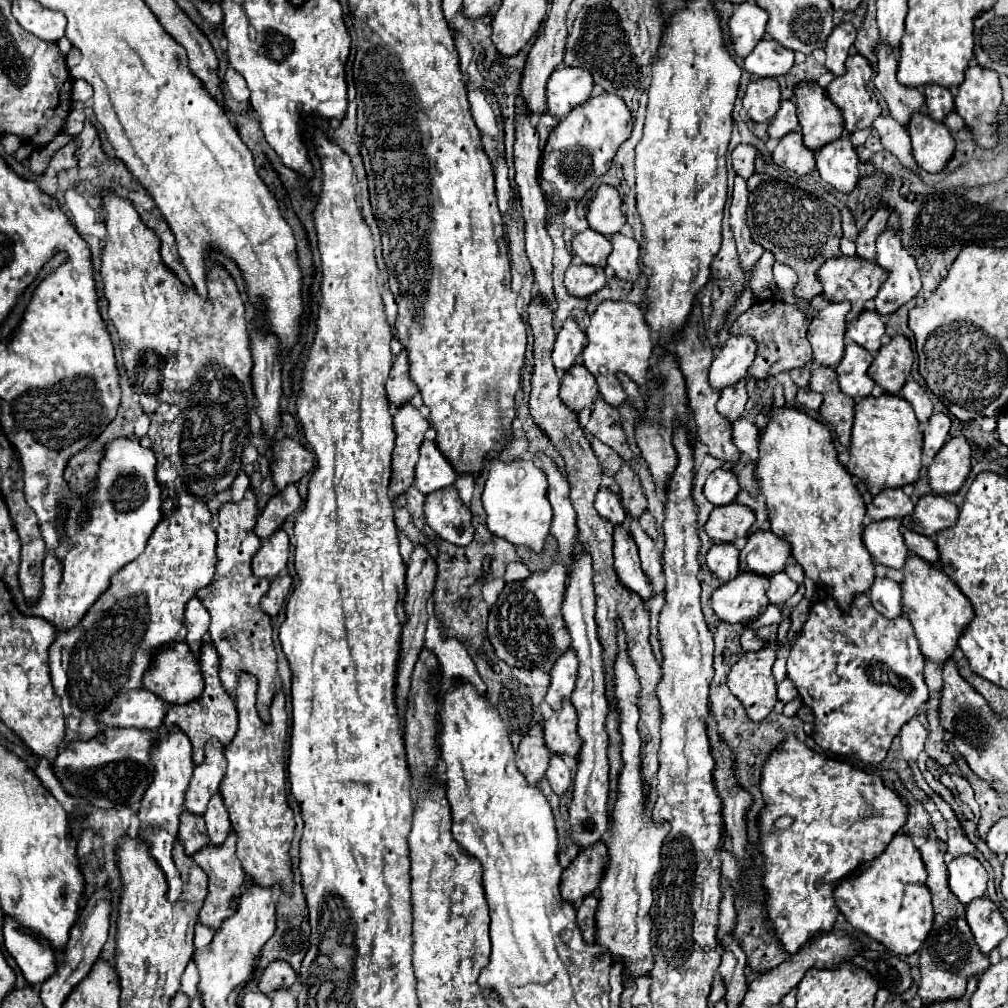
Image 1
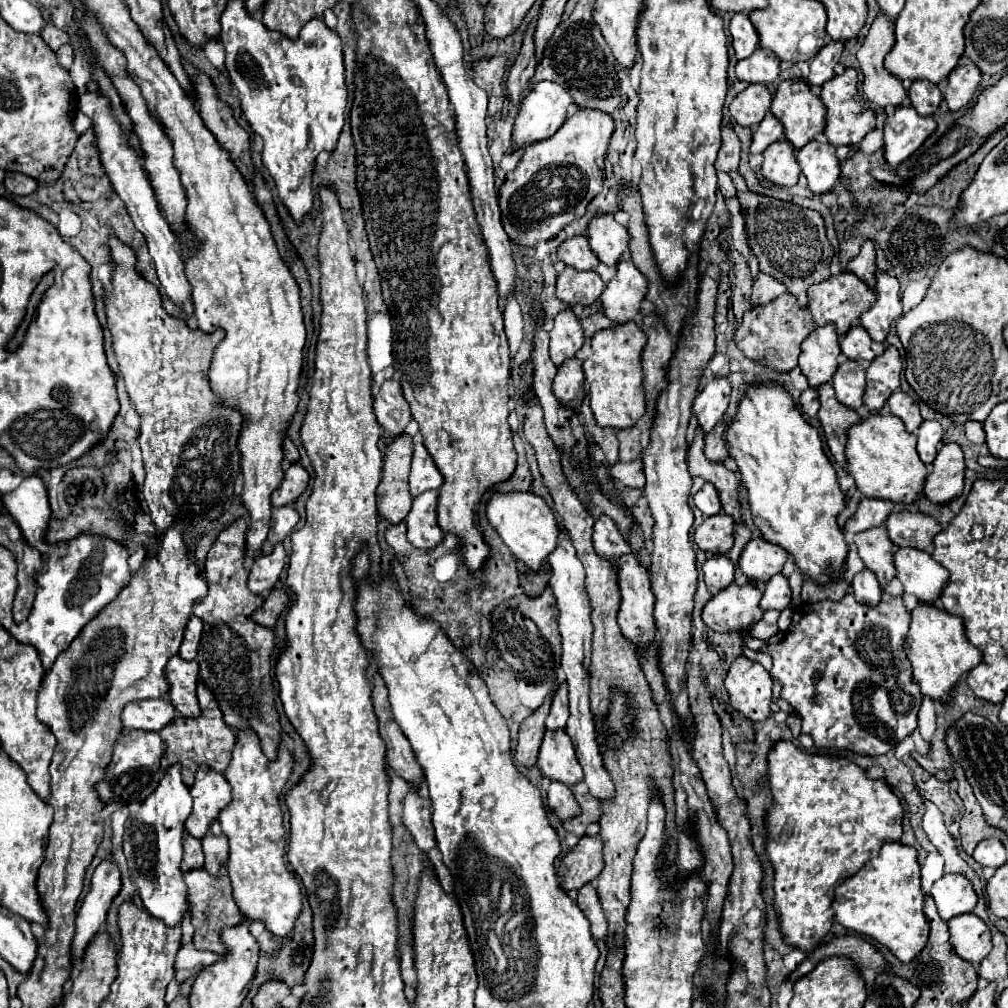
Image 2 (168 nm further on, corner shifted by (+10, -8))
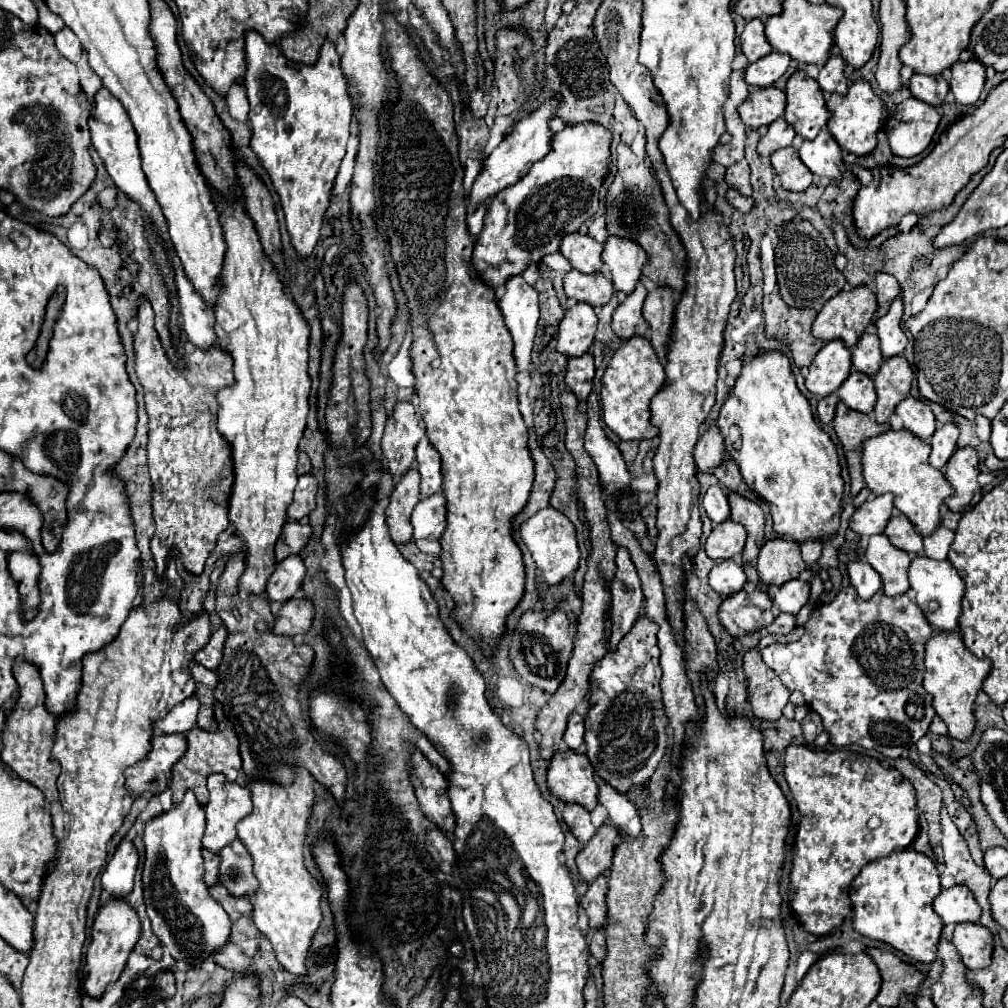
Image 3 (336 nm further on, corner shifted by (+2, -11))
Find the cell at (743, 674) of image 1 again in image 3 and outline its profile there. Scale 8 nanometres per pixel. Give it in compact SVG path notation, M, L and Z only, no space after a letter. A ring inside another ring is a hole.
M749 649L743 655L743 671L749 679L749 703L755 717L765 721L777 721L783 707L789 702L790 691L767 665L763 665L761 653Z

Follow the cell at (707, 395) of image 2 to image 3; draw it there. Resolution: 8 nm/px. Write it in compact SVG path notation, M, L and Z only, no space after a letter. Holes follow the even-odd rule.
M715 425L705 429L697 441L697 447L695 447L697 467L701 471L713 471L727 459L729 459L729 455L725 451L723 437L719 435L719 429Z

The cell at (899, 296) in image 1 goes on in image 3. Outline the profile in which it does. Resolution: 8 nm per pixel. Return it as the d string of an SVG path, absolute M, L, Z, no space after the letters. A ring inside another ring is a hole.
M897 297L891 303L891 309L887 311L887 315L883 315L877 321L877 335L881 339L881 353L885 359L903 353L907 345L907 335L901 329L901 317L903 317L903 303L901 303L901 297Z

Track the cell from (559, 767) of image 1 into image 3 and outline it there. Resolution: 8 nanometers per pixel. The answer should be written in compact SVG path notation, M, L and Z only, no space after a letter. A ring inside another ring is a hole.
M569 803L563 811L563 819L565 823L569 825L573 837L577 841L581 841L583 845L595 835L595 827L591 825L591 819L589 819L589 811L585 811L581 805L577 803Z

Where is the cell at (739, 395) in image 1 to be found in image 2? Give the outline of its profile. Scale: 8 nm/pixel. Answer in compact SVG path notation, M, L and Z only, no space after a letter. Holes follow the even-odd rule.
M725 414L721 422L711 430L711 434L705 436L705 456L709 460L725 460L729 456L727 452L727 440L723 438L727 424L731 422L731 416Z

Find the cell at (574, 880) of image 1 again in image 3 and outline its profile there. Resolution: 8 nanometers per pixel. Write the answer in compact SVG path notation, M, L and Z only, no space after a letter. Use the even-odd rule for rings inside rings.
M603 825L597 829L593 839L579 851L577 867L585 883L593 883L605 869L611 867L615 845L619 843L621 831L613 825Z

